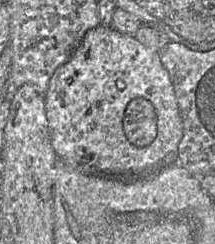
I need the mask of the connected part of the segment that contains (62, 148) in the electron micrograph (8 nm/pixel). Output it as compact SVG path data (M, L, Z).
M98 25L86 32L69 61L56 69L44 96L45 109L52 146L58 158L64 162L67 167L84 174L109 176L106 178L128 182L131 177L143 177L145 174L153 172L154 169L158 169L159 167L179 164L177 149L183 136L182 119L179 113L173 84L168 72L160 62L159 53L160 52L143 46L134 36L120 33L111 26Z

